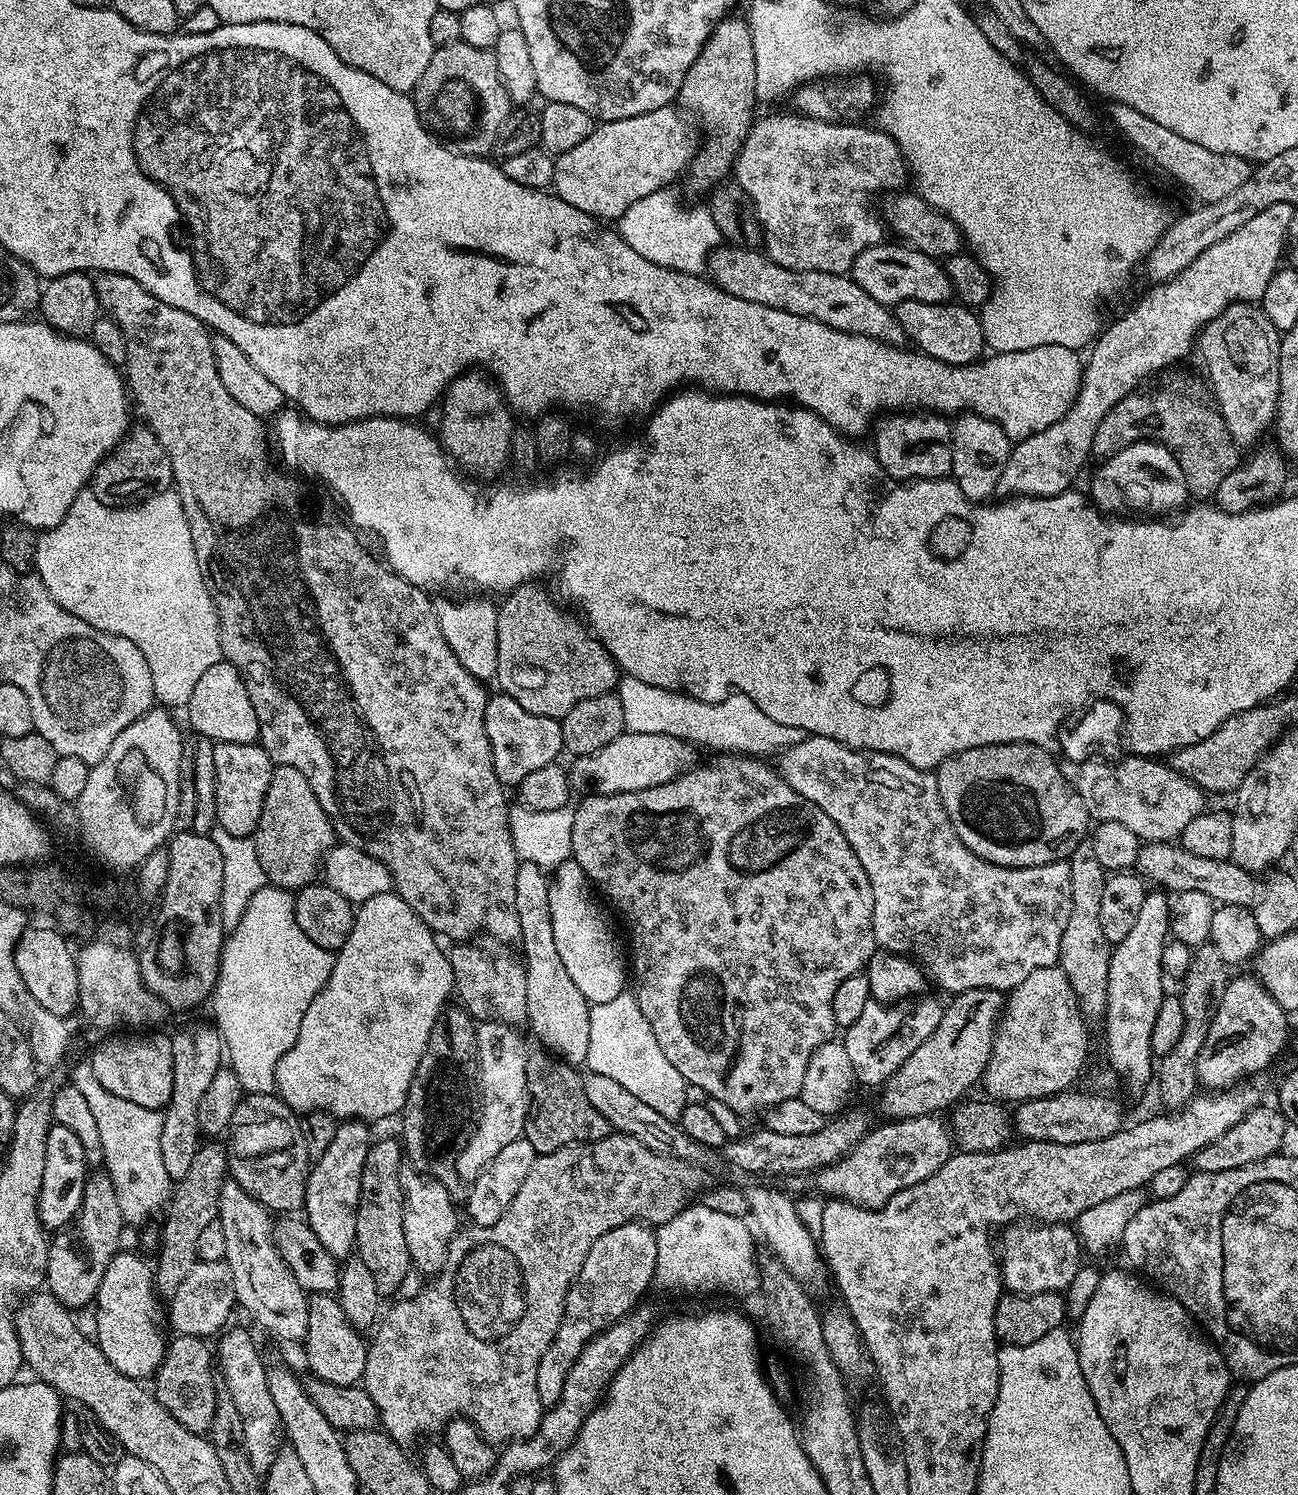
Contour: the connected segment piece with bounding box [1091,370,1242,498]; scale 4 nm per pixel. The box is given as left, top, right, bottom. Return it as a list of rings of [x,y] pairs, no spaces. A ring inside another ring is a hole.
[[[1165,370],[1159,373],[1157,380],[1160,381],[1157,384],[1149,383],[1148,389],[1145,387],[1143,390],[1131,392],[1116,403],[1108,411],[1106,418],[1098,422],[1098,430],[1094,430],[1091,455],[1096,458],[1107,458],[1118,454],[1122,440],[1124,444],[1133,444],[1136,440],[1159,440],[1168,447],[1170,454],[1174,454],[1174,458],[1178,458],[1178,466],[1182,466],[1182,474],[1186,474],[1189,493],[1193,497],[1212,498],[1226,476],[1242,463],[1242,452],[1234,442],[1230,430],[1226,430],[1226,422],[1222,418],[1220,409],[1206,395],[1205,385],[1203,383],[1200,385],[1194,377],[1187,376],[1184,372],[1176,371],[1180,370]]]

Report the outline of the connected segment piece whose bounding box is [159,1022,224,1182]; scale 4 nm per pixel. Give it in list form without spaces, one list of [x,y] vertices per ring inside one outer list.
[[[198,1022],[180,1029],[175,1035],[172,1034],[170,1042],[174,1087],[171,1090],[170,1102],[162,1114],[163,1124],[159,1146],[166,1172],[175,1182],[186,1176],[200,1147],[202,1133],[198,1122],[198,1107],[202,1102],[202,1096],[206,1094],[207,1087],[210,1086],[211,1079],[222,1066],[224,1041],[220,1039],[220,1033],[213,1025]]]

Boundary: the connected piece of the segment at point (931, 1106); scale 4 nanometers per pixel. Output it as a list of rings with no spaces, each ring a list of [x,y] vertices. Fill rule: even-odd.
[[[966,990],[955,993],[944,1004],[938,1030],[898,1066],[898,1070],[882,1085],[880,1108],[888,1120],[905,1120],[943,1113],[961,1103],[972,1087],[981,1083],[988,1068],[996,1025],[1006,1003],[1005,993],[994,990]]]

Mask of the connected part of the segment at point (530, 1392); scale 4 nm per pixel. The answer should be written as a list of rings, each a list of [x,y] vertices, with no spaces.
[[[611,1134],[602,1138],[601,1140],[592,1140],[588,1143],[577,1143],[572,1145],[562,1146],[561,1149],[554,1150],[553,1153],[546,1153],[544,1155],[537,1155],[534,1166],[530,1166],[530,1174],[526,1174],[526,1182],[522,1182],[522,1186],[518,1189],[518,1194],[514,1194],[514,1202],[510,1202],[510,1206],[506,1210],[506,1214],[502,1214],[502,1218],[498,1218],[498,1222],[494,1222],[494,1226],[489,1228],[477,1228],[475,1226],[467,1226],[468,1228],[461,1227],[456,1233],[456,1237],[448,1243],[448,1257],[442,1266],[442,1270],[437,1272],[435,1277],[427,1281],[426,1287],[420,1293],[413,1296],[405,1295],[403,1298],[397,1299],[398,1302],[392,1309],[383,1313],[382,1319],[375,1325],[374,1333],[376,1337],[370,1340],[368,1344],[368,1357],[366,1358],[366,1370],[364,1371],[364,1379],[362,1387],[368,1391],[370,1398],[374,1398],[374,1406],[380,1411],[380,1424],[383,1431],[387,1432],[397,1444],[404,1446],[407,1445],[407,1440],[415,1438],[419,1432],[436,1432],[445,1427],[449,1422],[457,1419],[457,1417],[465,1420],[470,1420],[474,1426],[480,1428],[480,1432],[485,1438],[493,1445],[500,1446],[505,1442],[513,1440],[527,1440],[528,1437],[533,1436],[538,1430],[538,1426],[542,1422],[546,1406],[538,1398],[538,1362],[542,1362],[542,1354],[546,1354],[546,1346],[550,1346],[550,1342],[554,1338],[554,1334],[558,1334],[558,1326],[564,1317],[564,1303],[566,1302],[566,1294],[568,1293],[569,1286],[576,1281],[576,1275],[582,1270],[582,1262],[586,1262],[586,1254],[590,1254],[590,1246],[594,1246],[594,1242],[598,1238],[602,1238],[602,1234],[606,1234],[606,1230],[614,1230],[614,1226],[622,1226],[623,1224],[630,1224],[633,1222],[643,1222],[649,1226],[657,1226],[664,1222],[669,1222],[670,1218],[674,1218],[679,1211],[682,1211],[693,1201],[697,1199],[709,1187],[710,1174],[704,1168],[699,1168],[693,1164],[682,1162],[678,1158],[670,1158],[662,1154],[654,1154],[654,1150],[646,1150],[646,1146],[642,1146],[642,1142],[638,1142],[638,1138],[630,1138],[623,1134]]]

